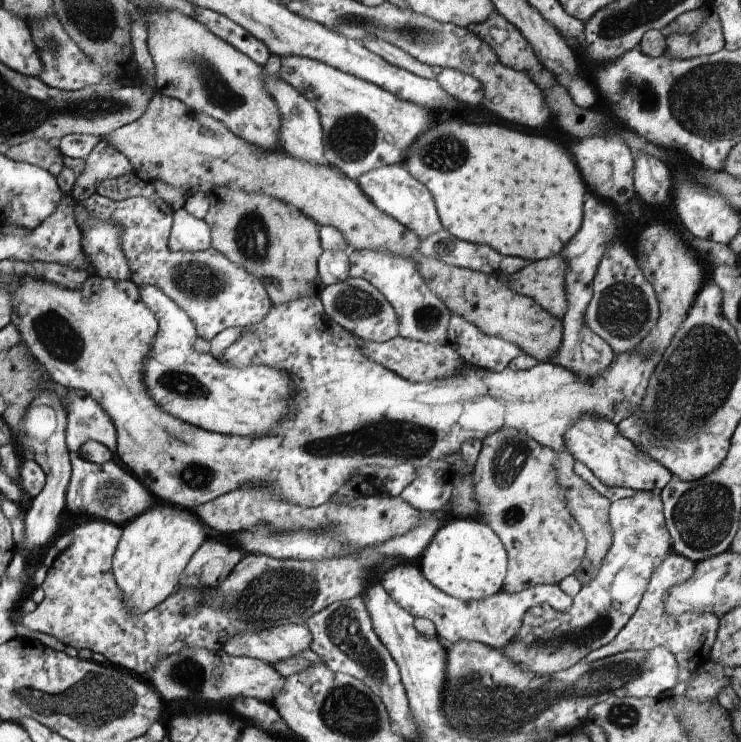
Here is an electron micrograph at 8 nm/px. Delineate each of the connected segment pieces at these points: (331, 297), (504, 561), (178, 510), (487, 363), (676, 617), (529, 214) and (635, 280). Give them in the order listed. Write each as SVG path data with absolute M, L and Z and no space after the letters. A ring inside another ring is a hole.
M349 276L346 280L325 286L318 296L329 319L344 327L350 334L364 341L383 343L399 335L399 320L394 307L371 282L362 277Z
M449 517L432 537L417 564L423 575L441 591L463 601L477 601L504 590L508 576L508 552L488 523L478 518Z
M162 502L123 526L114 554L113 570L132 616L141 616L176 591L182 574L203 546L204 540L206 530L198 516L178 505Z
M451 315L448 345L457 351L466 364L500 372L506 369L521 348L500 337L489 337L466 318Z
M672 551L651 574L647 592L627 626L607 645L593 650L584 661L594 662L622 651L649 651L656 647L667 647L679 663L678 682L686 682L690 674L702 668L710 658L719 627L719 617L714 613L668 614L667 600L671 596L671 590L686 582L695 573L695 568L695 562Z
M448 120L432 125L424 131L411 144L411 148L406 158L406 169L421 183L424 183L428 190L434 195L435 206L438 208L439 217L442 220L443 228L451 231L456 238L464 239L468 242L480 243L496 249L504 258L520 257L529 261L547 259L548 257L562 253L564 245L579 232L583 222L583 204L586 202L586 186L582 182L581 172L576 170L574 160L570 158L568 150L560 142L546 140L544 134L528 134L516 128L508 128L502 124L473 124L459 123L458 120Z
M612 241L607 246L607 252L603 254L595 274L594 296L585 313L587 325L612 346L616 355L636 348L659 320L655 287L636 266L636 261L620 241Z

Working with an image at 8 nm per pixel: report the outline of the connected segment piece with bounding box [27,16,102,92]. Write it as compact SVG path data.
M47 17L40 21L27 21L30 26L33 41L36 42L44 62L43 72L40 77L48 86L60 90L79 91L83 88L102 84L102 72L100 67L92 62L92 59L84 54L83 50L75 43L74 39L64 30L63 23L54 17Z

